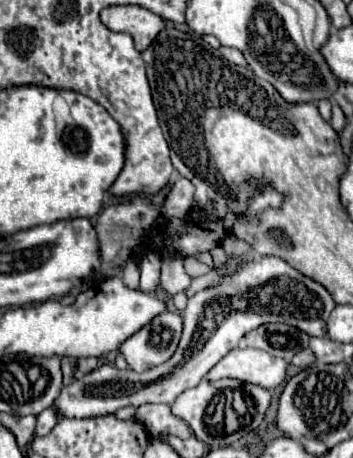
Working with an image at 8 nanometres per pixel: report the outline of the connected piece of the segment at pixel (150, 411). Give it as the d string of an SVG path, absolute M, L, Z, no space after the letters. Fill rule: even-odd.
M155 403L141 405L137 409L135 417L139 417L139 421L143 421L143 425L147 425L147 431L153 437L157 437L161 433L169 433L169 435L175 435L175 437L181 437L181 439L191 437L189 425L183 419L175 417L171 413L169 405L155 405Z

